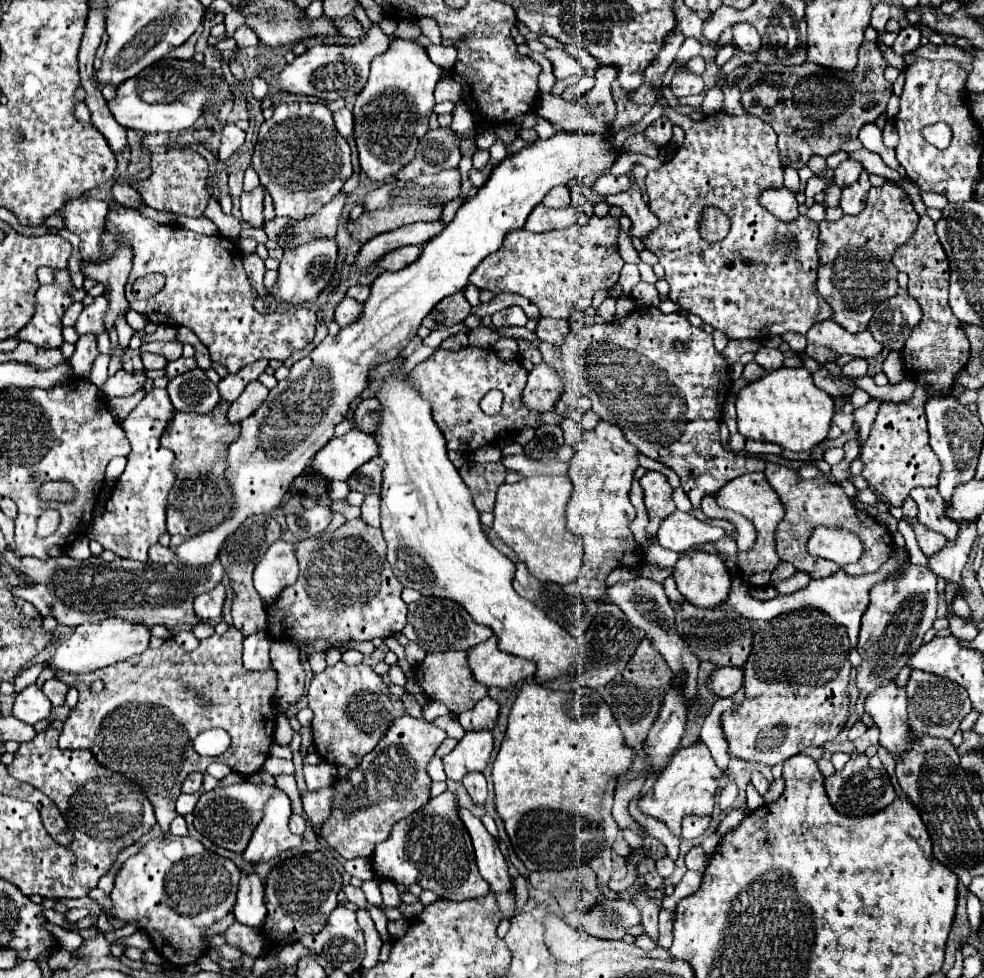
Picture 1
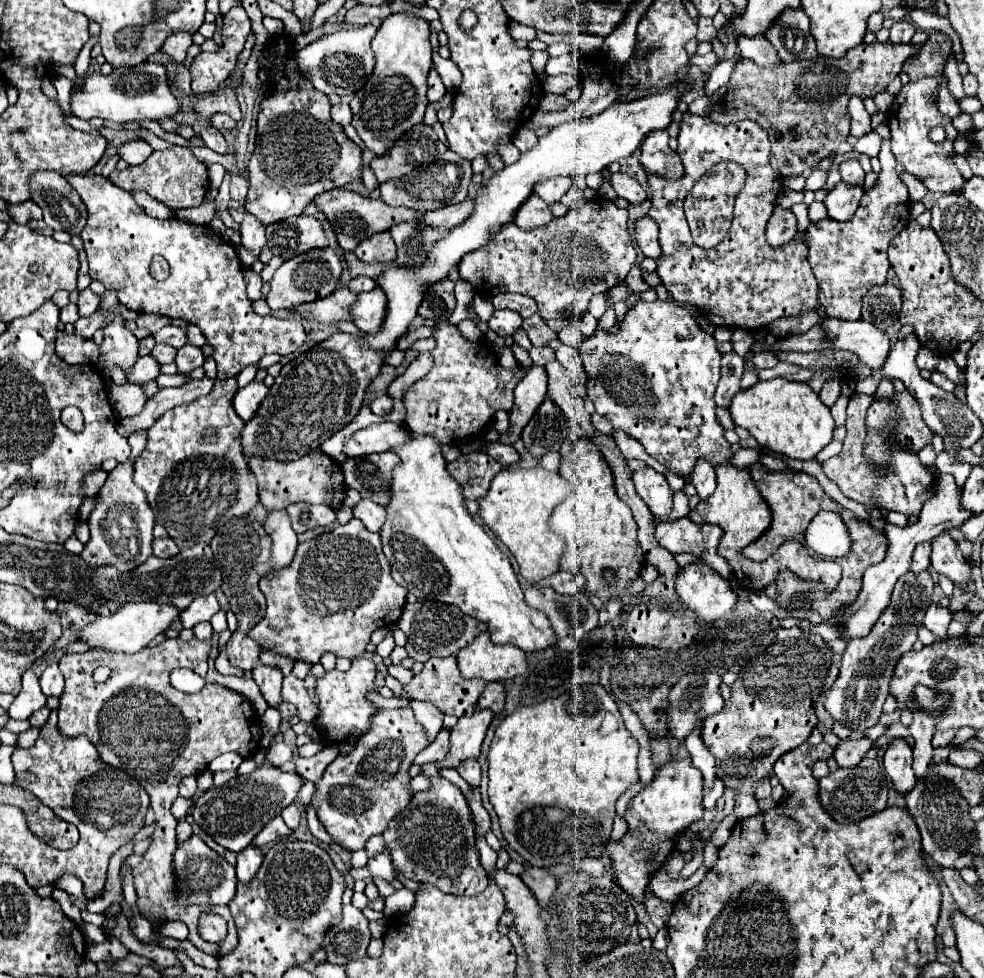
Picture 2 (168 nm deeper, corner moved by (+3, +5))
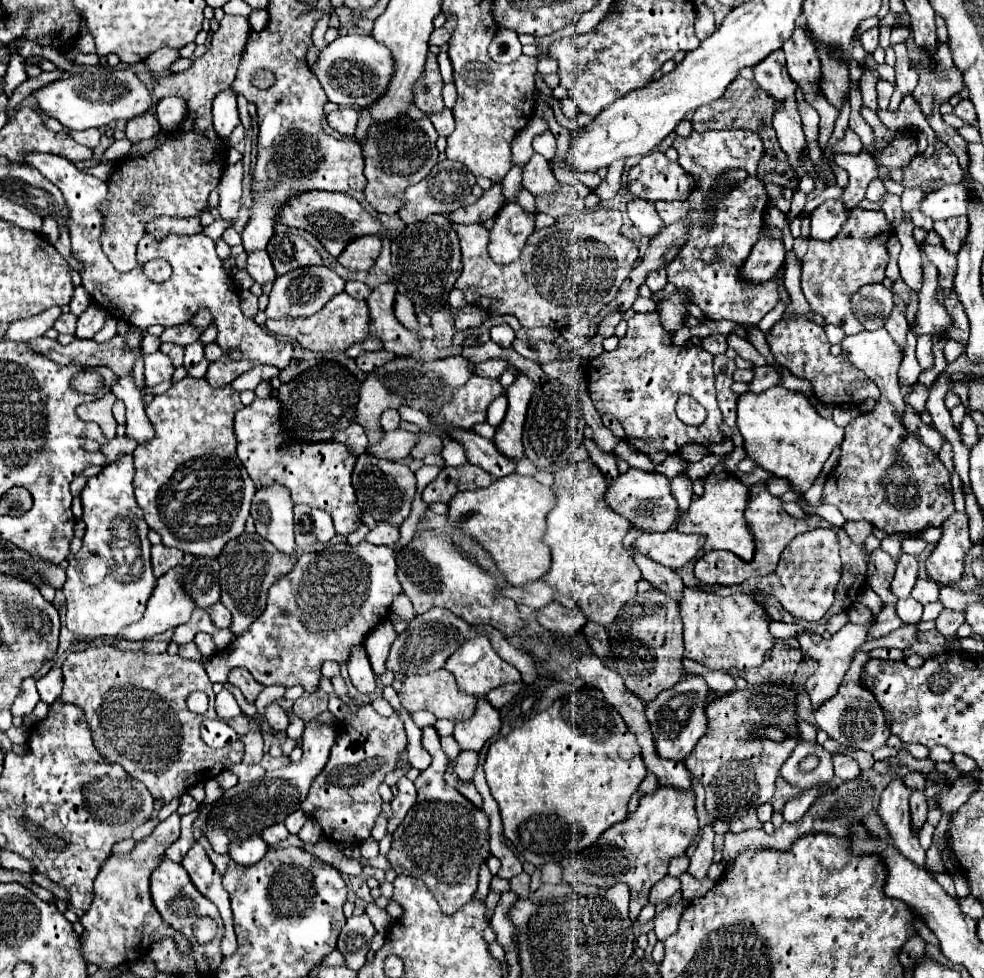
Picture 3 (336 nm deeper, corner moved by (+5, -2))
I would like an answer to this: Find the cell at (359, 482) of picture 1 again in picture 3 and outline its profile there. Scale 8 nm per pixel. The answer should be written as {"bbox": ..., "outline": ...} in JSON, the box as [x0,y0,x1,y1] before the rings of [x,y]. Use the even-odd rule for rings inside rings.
{"bbox":[353,452,415,526],"outline":[[[369,452],[361,454],[357,458],[355,470],[353,470],[353,488],[357,494],[357,504],[363,512],[373,514],[375,522],[389,522],[393,526],[401,526],[401,522],[411,512],[411,502],[415,498],[415,474],[399,462],[391,462],[385,458],[371,456]]]}

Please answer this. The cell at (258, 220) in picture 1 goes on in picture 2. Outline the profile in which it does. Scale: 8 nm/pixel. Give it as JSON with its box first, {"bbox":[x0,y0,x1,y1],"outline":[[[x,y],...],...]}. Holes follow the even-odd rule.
{"bbox":[241,213,267,255],"outline":[[[245,213],[243,221],[241,221],[241,245],[245,245],[247,249],[251,249],[259,255],[261,249],[265,247],[265,243],[267,243],[265,225],[261,225],[261,221],[257,221],[257,217],[253,219],[253,215]]]}

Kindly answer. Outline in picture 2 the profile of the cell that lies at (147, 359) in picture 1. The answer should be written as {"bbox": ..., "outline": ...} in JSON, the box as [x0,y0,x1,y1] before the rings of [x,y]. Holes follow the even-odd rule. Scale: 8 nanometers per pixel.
{"bbox":[151,345,177,363],"outline":[[[155,345],[151,355],[153,355],[153,359],[157,359],[157,363],[173,363],[177,349],[169,347],[169,345]]]}

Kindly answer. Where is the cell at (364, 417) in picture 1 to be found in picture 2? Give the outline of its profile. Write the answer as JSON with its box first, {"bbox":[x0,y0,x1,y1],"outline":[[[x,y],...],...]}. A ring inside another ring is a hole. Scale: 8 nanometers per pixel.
{"bbox":[369,395,393,417],"outline":[[[381,395],[381,397],[373,399],[369,407],[371,407],[371,411],[373,411],[375,415],[385,417],[385,415],[391,411],[391,407],[393,407],[393,399],[391,399],[391,397],[387,397],[387,395]]]}

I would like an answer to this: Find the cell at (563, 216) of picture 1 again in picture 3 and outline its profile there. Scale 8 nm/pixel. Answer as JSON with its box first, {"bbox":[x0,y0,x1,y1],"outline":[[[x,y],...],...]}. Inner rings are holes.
{"bbox":[489,202,535,264],"outline":[[[507,202],[495,216],[495,224],[489,232],[489,256],[497,264],[515,262],[533,230],[535,216],[525,212],[519,204]]]}

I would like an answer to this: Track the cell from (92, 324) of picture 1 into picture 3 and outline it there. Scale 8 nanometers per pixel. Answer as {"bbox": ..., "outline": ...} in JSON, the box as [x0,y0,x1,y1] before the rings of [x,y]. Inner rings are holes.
{"bbox":[69,286,91,316],"outline":[[[77,286],[75,288],[75,294],[73,294],[73,300],[69,304],[71,306],[71,312],[75,316],[81,316],[87,310],[89,304],[91,304],[91,296],[87,296],[87,290],[83,286]]]}

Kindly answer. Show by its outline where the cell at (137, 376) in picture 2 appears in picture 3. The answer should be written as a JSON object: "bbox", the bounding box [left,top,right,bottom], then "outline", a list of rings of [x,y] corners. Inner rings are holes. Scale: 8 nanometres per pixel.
{"bbox":[145,352,175,386],"outline":[[[153,352],[145,354],[145,382],[147,386],[155,386],[159,382],[167,382],[173,378],[175,366],[171,364],[171,358],[163,352]]]}

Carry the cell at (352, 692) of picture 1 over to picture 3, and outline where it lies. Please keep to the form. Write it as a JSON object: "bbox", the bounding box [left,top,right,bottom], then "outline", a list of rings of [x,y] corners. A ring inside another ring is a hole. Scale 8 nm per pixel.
{"bbox":[347,648,375,694],"outline":[[[355,648],[355,652],[351,652],[351,660],[347,660],[347,668],[351,682],[359,692],[363,694],[375,692],[375,674],[371,670],[365,648]]]}

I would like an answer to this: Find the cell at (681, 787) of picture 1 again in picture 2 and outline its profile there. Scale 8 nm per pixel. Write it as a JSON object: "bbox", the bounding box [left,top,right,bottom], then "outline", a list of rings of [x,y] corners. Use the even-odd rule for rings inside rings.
{"bbox":[609,759,703,901],"outline":[[[681,759],[677,763],[667,763],[655,771],[655,779],[637,793],[627,809],[627,823],[629,833],[621,839],[621,843],[609,843],[609,853],[613,859],[615,879],[633,895],[635,901],[643,901],[645,887],[649,877],[665,863],[667,855],[671,853],[677,835],[687,829],[689,825],[703,819],[703,777],[697,767],[693,767],[691,759]]]}

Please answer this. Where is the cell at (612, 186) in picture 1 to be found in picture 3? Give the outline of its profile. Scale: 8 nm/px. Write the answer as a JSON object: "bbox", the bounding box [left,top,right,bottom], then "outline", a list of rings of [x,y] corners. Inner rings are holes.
{"bbox":[627,200,663,238],"outline":[[[631,200],[627,206],[631,222],[639,228],[639,232],[647,238],[657,236],[663,230],[663,220],[655,212],[653,204],[647,204],[647,200]]]}

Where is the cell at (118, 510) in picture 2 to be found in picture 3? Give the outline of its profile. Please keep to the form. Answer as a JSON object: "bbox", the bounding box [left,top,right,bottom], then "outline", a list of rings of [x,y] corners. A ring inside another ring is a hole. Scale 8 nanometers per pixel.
{"bbox":[63,456,155,636],"outline":[[[123,456],[89,478],[83,492],[85,536],[81,550],[69,560],[63,594],[67,600],[67,628],[77,636],[119,636],[119,632],[139,620],[155,588],[151,570],[147,522],[133,494],[133,456]]]}

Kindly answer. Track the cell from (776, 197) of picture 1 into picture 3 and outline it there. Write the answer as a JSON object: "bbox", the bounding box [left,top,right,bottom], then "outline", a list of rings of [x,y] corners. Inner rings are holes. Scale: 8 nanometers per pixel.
{"bbox":[739,238,785,284],"outline":[[[761,238],[753,246],[751,256],[747,256],[739,272],[743,272],[745,280],[751,280],[753,284],[755,282],[761,284],[763,280],[771,280],[775,276],[775,272],[783,264],[783,258],[785,258],[785,250],[781,240]]]}

